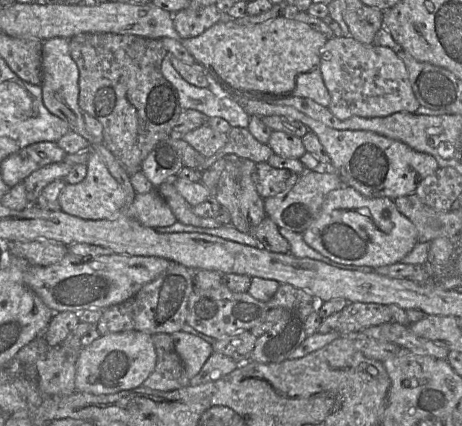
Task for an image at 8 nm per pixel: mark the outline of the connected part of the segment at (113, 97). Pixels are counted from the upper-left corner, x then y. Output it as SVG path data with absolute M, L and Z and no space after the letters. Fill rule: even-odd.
M82 33L68 40L70 55L77 64L79 70L79 107L83 113L88 113L100 121L103 126L103 143L113 153L126 172L131 176L141 170L142 162L152 151L152 149L161 140L164 140L170 136L173 127L183 111L179 102L177 90L161 72L161 64L164 57L167 55L167 50L160 39L151 39L129 34Z

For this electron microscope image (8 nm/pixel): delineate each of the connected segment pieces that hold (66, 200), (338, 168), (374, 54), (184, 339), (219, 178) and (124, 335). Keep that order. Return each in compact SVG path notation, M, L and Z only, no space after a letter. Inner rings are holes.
M91 151L87 162L87 174L78 184L66 184L59 196L60 208L63 212L83 219L100 220L114 218L125 205L125 193L119 183L111 175L101 156Z
M249 100L242 104L249 116L286 116L303 123L314 132L330 157L330 164L320 164L321 171L333 171L342 181L368 198L387 197L395 200L415 193L420 182L437 171L436 159L427 153L413 150L405 143L370 131L337 130L314 120L292 106Z
M334 36L320 49L320 71L331 96L328 109L340 120L352 116L374 118L386 117L397 112L415 113L420 107L403 61L397 56L395 50L389 47L364 45L351 36Z
M178 331L171 334L176 351L180 356L187 376L192 379L203 368L213 353L213 346L207 341L186 332Z
M226 154L201 174L201 182L207 187L211 196L229 211L231 225L243 233L250 233L267 217L264 199L258 194L252 180L255 165L256 163L247 158L235 154Z
M124 331L100 335L90 345L82 347L76 361L75 388L92 394L114 394L141 386L154 371L156 348L149 335L140 331Z

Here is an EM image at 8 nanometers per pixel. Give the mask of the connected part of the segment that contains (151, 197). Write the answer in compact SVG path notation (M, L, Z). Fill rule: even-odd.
M157 189L136 194L129 207L129 214L140 224L156 228L173 225L177 219Z

